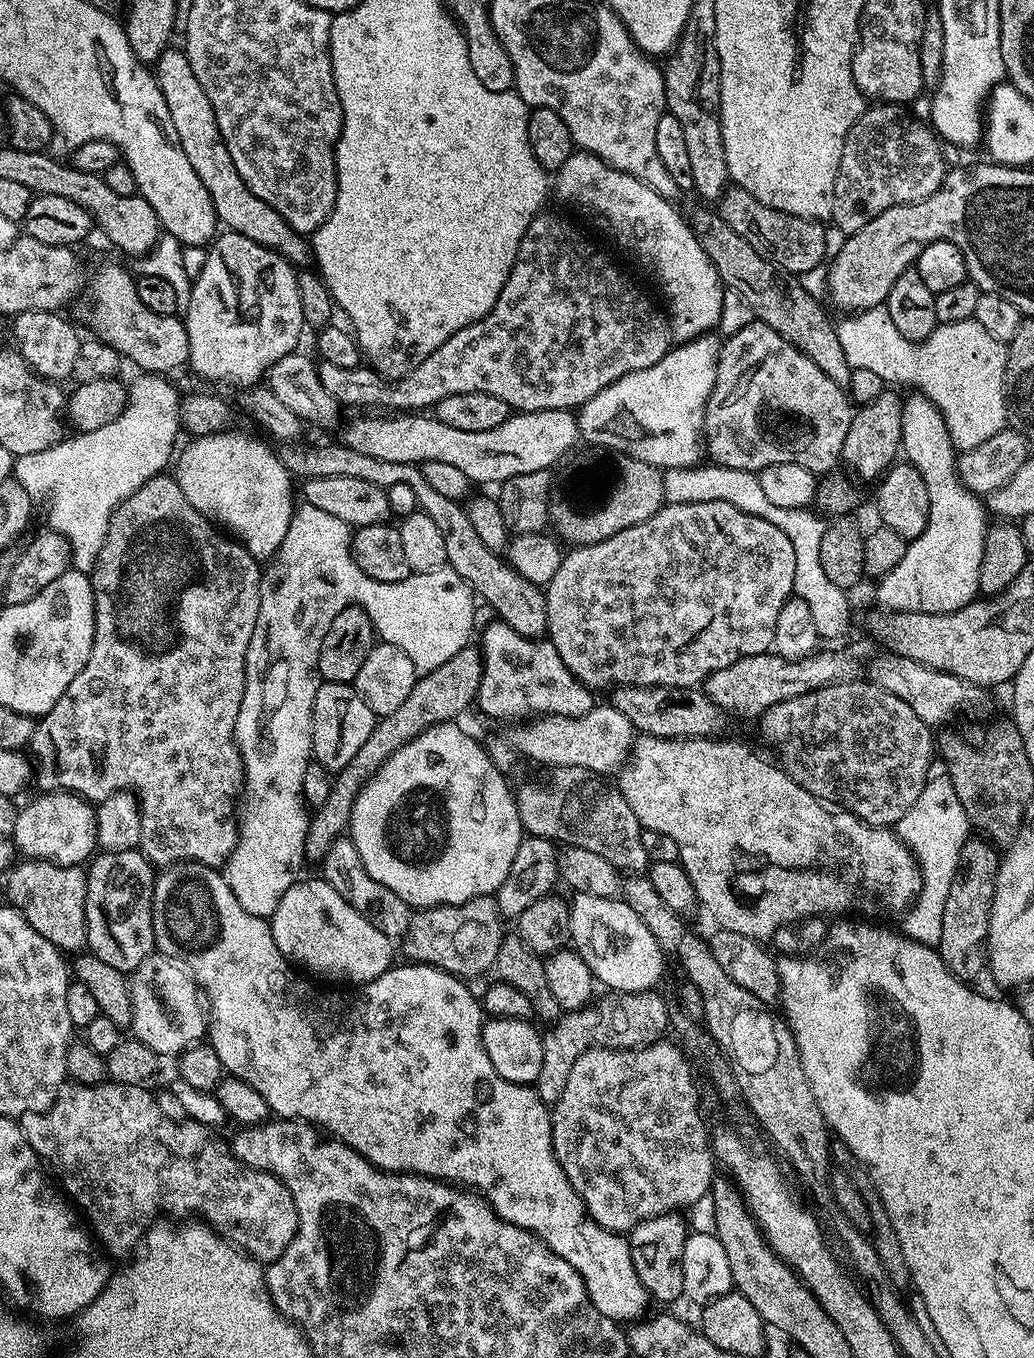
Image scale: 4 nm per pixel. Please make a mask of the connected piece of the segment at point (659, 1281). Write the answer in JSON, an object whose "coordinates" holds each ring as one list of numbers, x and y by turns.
{"coordinates":[[675,1211,646,1218,635,1224,626,1236,634,1262,634,1270,638,1270,638,1278,642,1286,655,1303,657,1300,660,1304,672,1304,676,1299,684,1296,680,1259,690,1235,690,1228,684,1225,684,1220,680,1216,683,1215]]}

